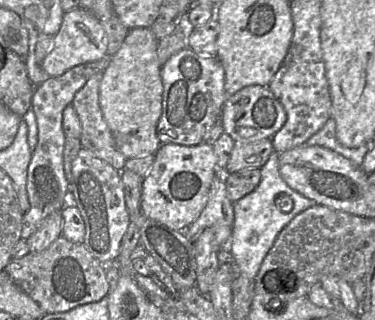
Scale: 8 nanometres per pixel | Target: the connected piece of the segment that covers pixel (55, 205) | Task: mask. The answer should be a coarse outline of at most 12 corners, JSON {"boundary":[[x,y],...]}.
{"boundary":[[112,56],[36,86],[27,171],[28,239],[69,201],[63,111]]}

